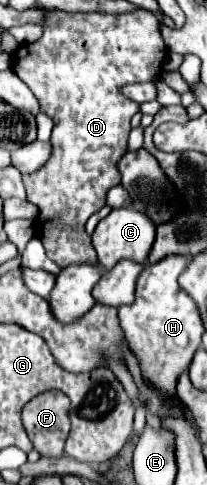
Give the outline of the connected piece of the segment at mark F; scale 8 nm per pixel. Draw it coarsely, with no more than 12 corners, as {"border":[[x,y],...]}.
{"border":[[62,391],[34,397],[22,411],[40,457],[64,455],[68,399]]}

